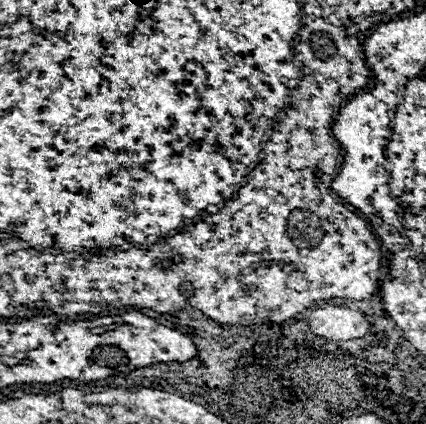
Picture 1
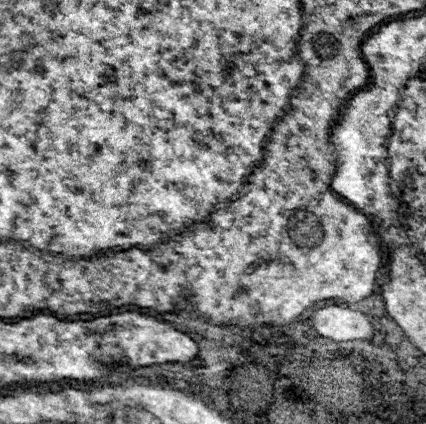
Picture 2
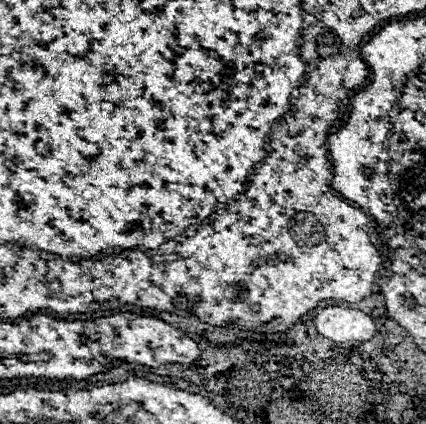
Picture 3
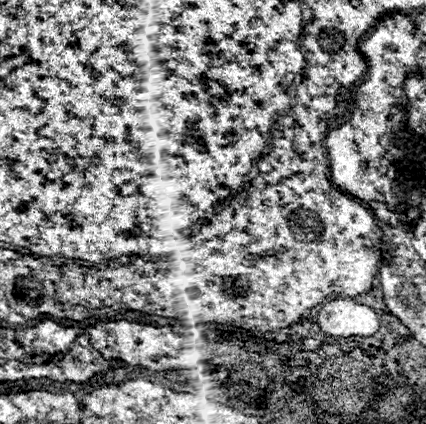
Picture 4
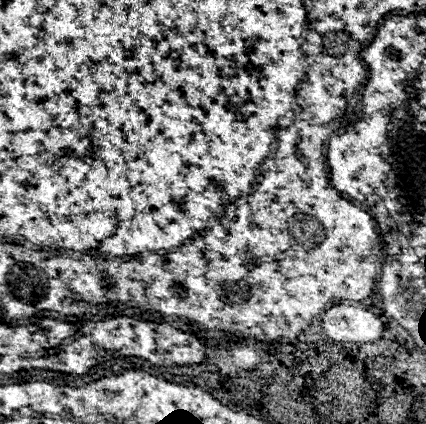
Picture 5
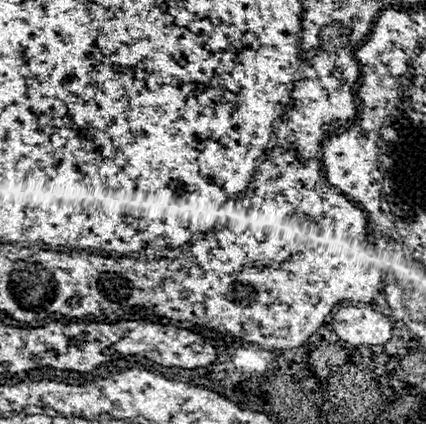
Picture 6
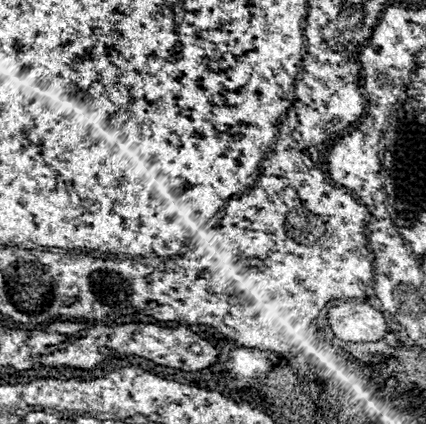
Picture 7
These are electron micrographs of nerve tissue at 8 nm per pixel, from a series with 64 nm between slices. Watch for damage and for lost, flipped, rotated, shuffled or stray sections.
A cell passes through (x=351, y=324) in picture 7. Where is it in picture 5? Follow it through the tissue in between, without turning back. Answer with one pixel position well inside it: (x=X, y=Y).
(x=342, y=323)

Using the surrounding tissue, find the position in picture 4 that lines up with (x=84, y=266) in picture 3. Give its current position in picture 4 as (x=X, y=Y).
(x=85, y=271)

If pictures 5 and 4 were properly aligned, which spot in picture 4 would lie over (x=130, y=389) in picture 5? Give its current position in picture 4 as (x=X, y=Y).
(x=131, y=394)

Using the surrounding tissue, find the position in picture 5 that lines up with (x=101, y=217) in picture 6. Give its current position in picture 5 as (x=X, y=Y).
(x=95, y=216)

